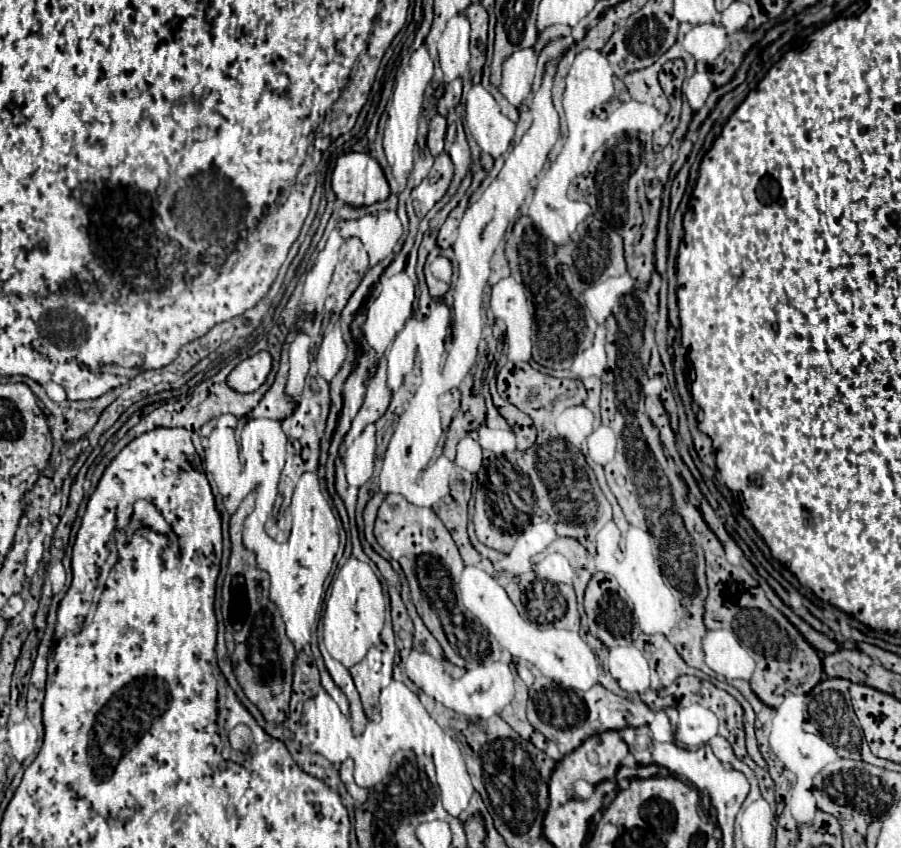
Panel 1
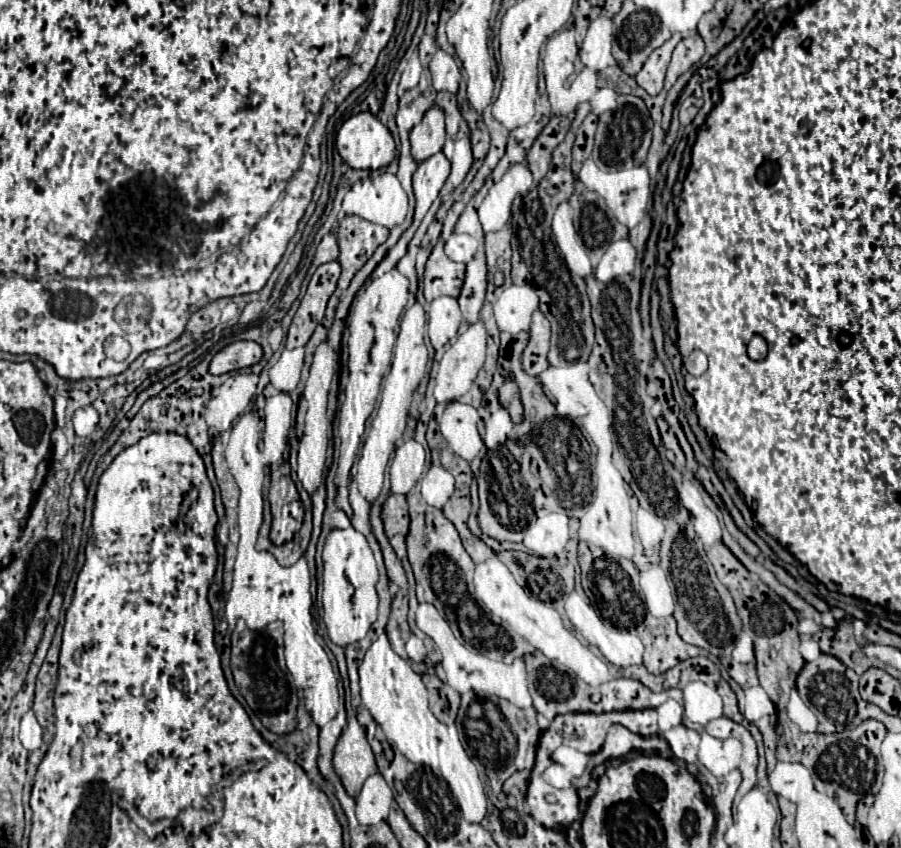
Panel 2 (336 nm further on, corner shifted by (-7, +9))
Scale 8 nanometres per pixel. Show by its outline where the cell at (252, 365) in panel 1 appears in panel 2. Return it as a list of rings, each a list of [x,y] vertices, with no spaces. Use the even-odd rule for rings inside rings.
[[[239,340],[239,342],[227,344],[213,356],[213,360],[209,364],[209,372],[225,374],[225,372],[233,372],[239,368],[247,368],[247,366],[257,364],[261,360],[261,356],[263,356],[263,350],[257,342]]]

